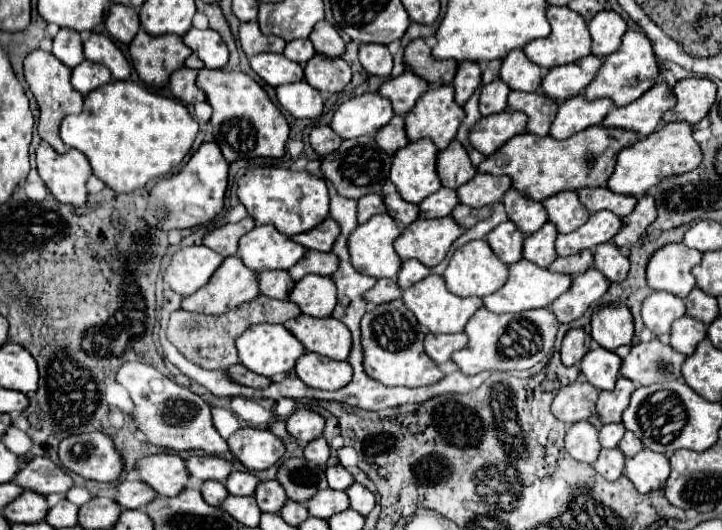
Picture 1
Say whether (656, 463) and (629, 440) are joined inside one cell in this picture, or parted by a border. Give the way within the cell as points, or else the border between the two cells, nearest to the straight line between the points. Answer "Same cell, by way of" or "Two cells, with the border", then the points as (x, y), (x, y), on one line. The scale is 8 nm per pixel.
Two cells, with the border (625, 457), (635, 456), (636, 454), (638, 454), (638, 452), (640, 452), (640, 450), (644, 449)

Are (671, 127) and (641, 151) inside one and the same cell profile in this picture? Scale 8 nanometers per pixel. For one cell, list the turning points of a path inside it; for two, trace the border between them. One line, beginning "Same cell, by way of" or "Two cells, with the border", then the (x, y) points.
Same cell, by way of (645, 160)

